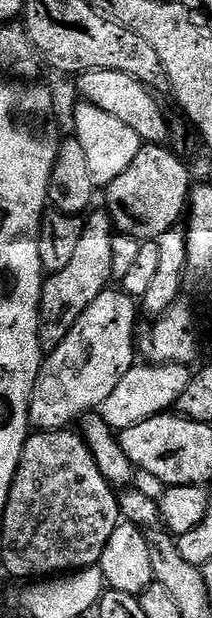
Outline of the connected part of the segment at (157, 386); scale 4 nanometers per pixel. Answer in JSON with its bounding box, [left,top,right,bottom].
[99,363,191,430]

